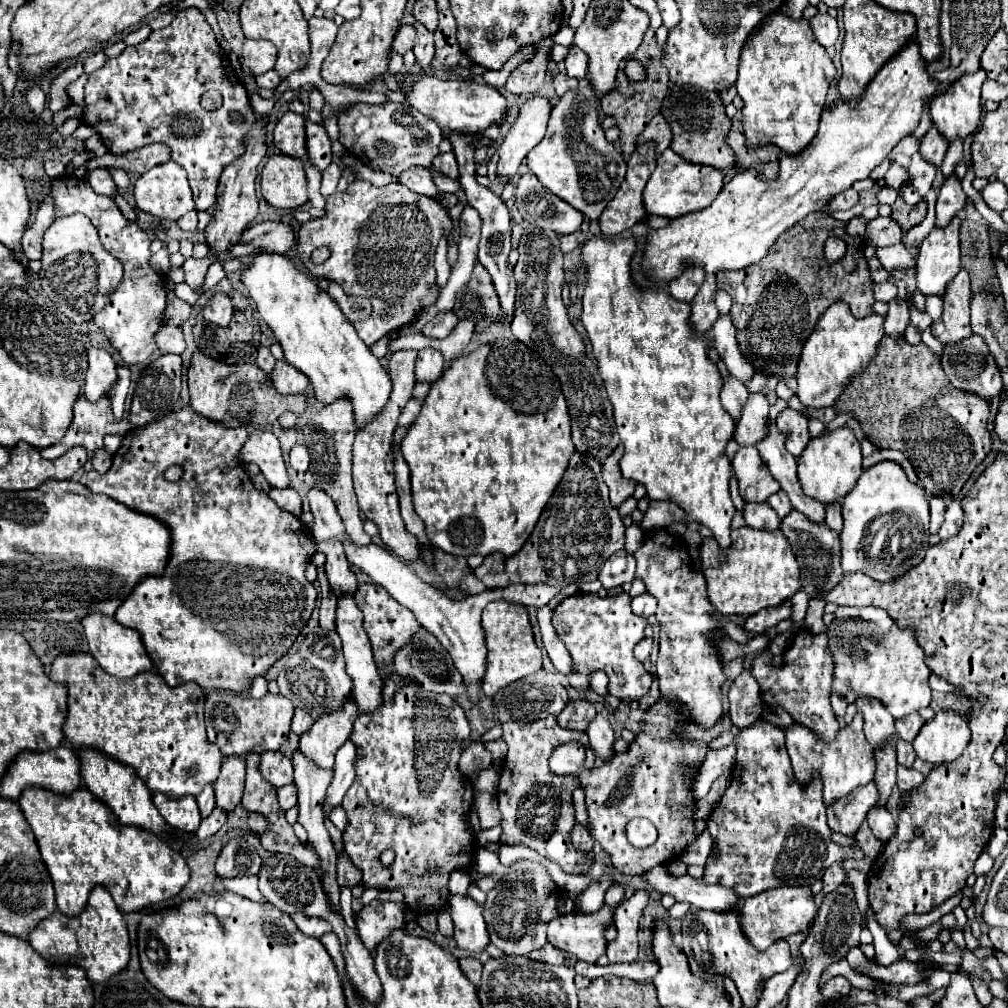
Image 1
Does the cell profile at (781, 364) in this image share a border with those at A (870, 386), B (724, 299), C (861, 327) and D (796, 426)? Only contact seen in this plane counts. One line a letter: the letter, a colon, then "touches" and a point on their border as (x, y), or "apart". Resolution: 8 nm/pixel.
A: apart
B: touches (729, 295)
C: touches (817, 322)
D: apart

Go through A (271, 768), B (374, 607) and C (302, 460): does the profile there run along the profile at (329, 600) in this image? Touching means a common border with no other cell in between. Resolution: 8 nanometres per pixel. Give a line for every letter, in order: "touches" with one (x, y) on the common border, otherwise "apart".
A: apart
B: apart
C: apart

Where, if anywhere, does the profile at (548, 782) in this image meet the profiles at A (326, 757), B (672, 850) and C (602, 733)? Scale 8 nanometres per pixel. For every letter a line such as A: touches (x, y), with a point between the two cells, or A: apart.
A: apart
B: touches (555, 748)
C: touches (590, 745)

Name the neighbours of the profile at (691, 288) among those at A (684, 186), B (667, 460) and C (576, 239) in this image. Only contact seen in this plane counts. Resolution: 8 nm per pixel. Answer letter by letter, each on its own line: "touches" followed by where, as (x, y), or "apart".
A: apart
B: touches (678, 299)
C: apart

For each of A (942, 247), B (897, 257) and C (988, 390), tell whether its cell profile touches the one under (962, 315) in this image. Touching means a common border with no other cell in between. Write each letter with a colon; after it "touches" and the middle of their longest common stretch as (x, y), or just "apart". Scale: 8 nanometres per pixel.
A: touches (949, 282)
B: apart
C: touches (958, 341)

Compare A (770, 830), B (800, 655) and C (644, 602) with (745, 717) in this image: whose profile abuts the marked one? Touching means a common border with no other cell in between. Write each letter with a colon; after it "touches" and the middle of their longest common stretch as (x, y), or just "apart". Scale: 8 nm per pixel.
A: touches (751, 724)
B: touches (759, 689)
C: apart

